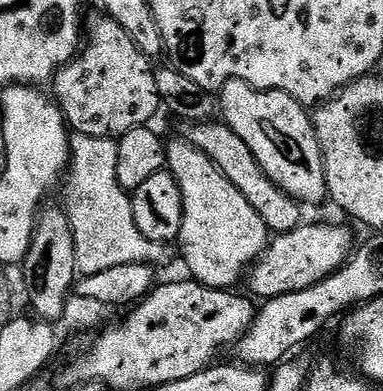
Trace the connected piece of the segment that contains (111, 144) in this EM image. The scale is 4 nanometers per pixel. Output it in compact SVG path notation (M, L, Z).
M79 133L71 136L72 154L66 172L68 220L74 233L74 257L81 276L114 269L114 265L151 264L158 245L134 225L132 196L118 185L118 142Z

